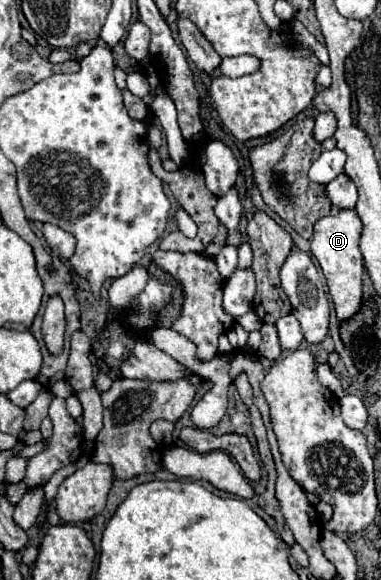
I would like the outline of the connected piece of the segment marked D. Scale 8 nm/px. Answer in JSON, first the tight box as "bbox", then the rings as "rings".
{"bbox":[311,209,363,321],"rings":[[[339,209],[315,223],[315,233],[311,239],[311,253],[317,257],[327,287],[337,311],[339,321],[347,321],[361,309],[363,299],[363,257],[359,251],[359,235],[361,235],[361,221],[353,209]]]}

